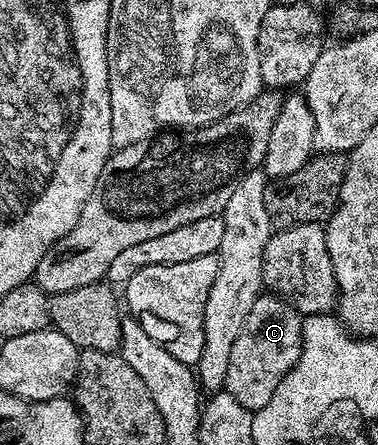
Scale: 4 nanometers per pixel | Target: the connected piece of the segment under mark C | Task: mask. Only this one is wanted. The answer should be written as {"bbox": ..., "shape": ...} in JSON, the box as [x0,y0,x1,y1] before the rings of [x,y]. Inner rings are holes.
{"bbox":[223,294,303,413],"shape":[[[260,294],[257,301],[253,301],[253,309],[249,309],[249,317],[245,317],[245,325],[241,325],[241,333],[237,333],[237,341],[233,341],[233,350],[229,352],[229,373],[225,373],[223,386],[226,394],[233,396],[243,408],[252,413],[269,405],[269,397],[273,397],[277,385],[281,385],[283,378],[297,365],[303,348],[303,320],[286,299],[274,294]]]}

